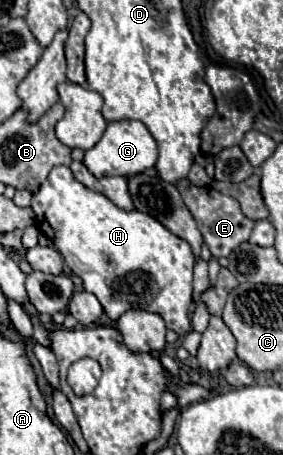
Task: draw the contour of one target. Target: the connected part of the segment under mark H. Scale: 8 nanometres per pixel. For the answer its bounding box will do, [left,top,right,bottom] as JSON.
[31,167,195,335]

